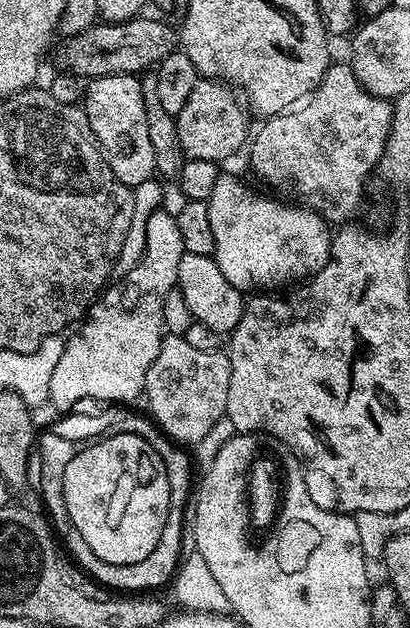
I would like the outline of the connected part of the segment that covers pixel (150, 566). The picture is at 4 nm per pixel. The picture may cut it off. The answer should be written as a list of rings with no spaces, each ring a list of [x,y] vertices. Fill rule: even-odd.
[[[130,413],[123,419],[120,429],[123,433],[140,435],[140,439],[144,439],[149,443],[158,452],[160,459],[164,463],[164,471],[168,475],[168,507],[170,508],[168,518],[170,519],[170,525],[164,523],[166,537],[160,537],[162,539],[162,549],[158,549],[158,553],[148,555],[148,559],[140,559],[140,563],[113,565],[112,563],[104,563],[100,559],[100,555],[93,553],[92,547],[88,547],[88,543],[84,543],[84,539],[80,539],[74,525],[62,525],[62,529],[66,529],[64,537],[70,537],[70,546],[65,548],[65,552],[78,560],[77,568],[81,572],[93,577],[99,585],[107,590],[125,591],[130,595],[138,595],[143,591],[154,591],[150,589],[158,589],[161,585],[169,586],[180,564],[180,558],[184,553],[184,548],[182,549],[182,524],[188,521],[187,514],[185,517],[182,512],[185,509],[187,512],[192,501],[192,482],[195,480],[195,466],[192,464],[191,454],[189,457],[182,450],[185,448],[179,442],[170,440],[149,416],[137,417],[136,414]],[[190,461],[192,466],[190,466]],[[190,480],[192,480],[191,485]]]

